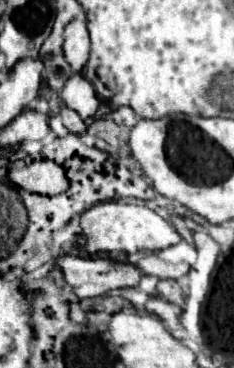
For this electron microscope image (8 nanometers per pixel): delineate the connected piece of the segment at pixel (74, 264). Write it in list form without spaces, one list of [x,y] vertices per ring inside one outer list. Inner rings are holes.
[[[64,255],[56,263],[64,271],[66,283],[74,287],[74,293],[82,299],[104,297],[114,289],[138,287],[140,269],[130,263],[116,263],[112,259],[82,259]]]

